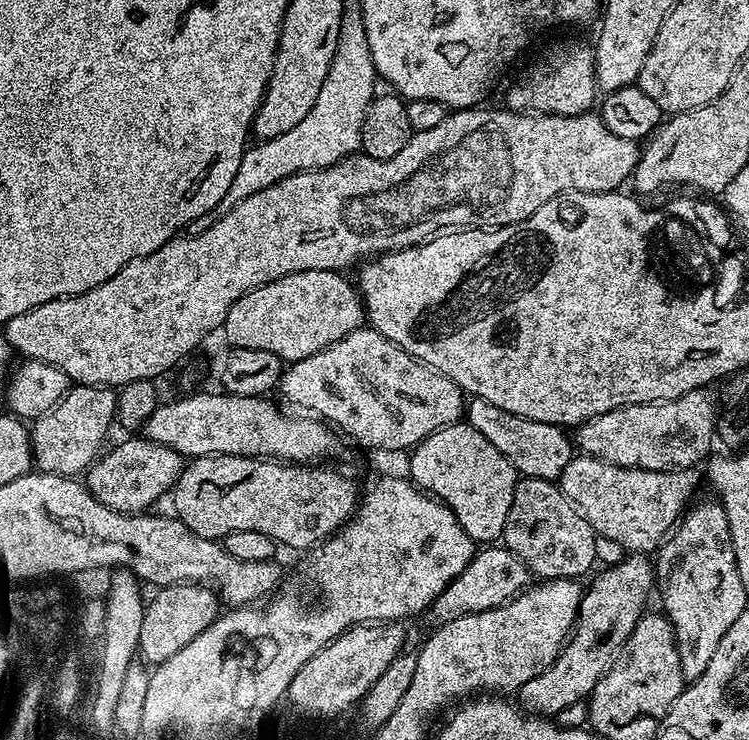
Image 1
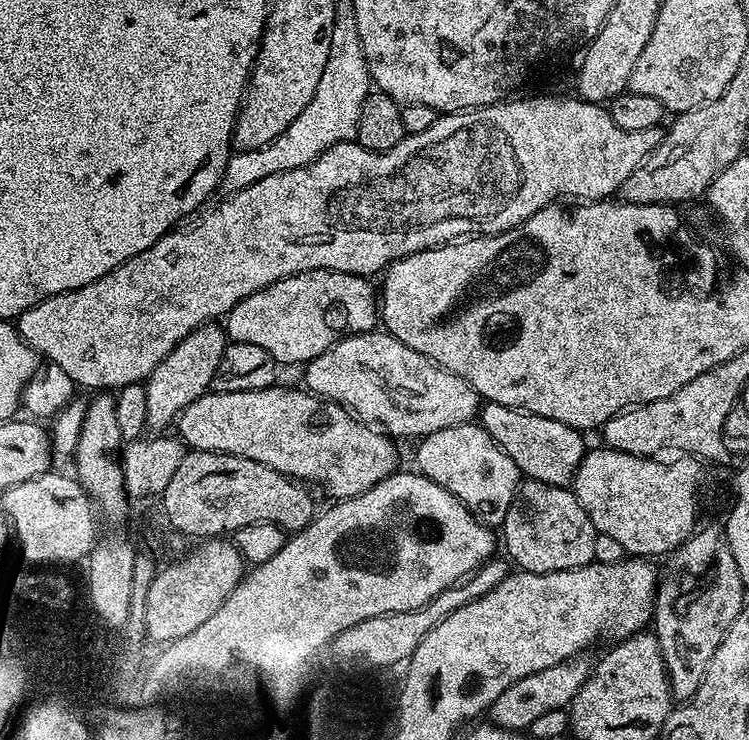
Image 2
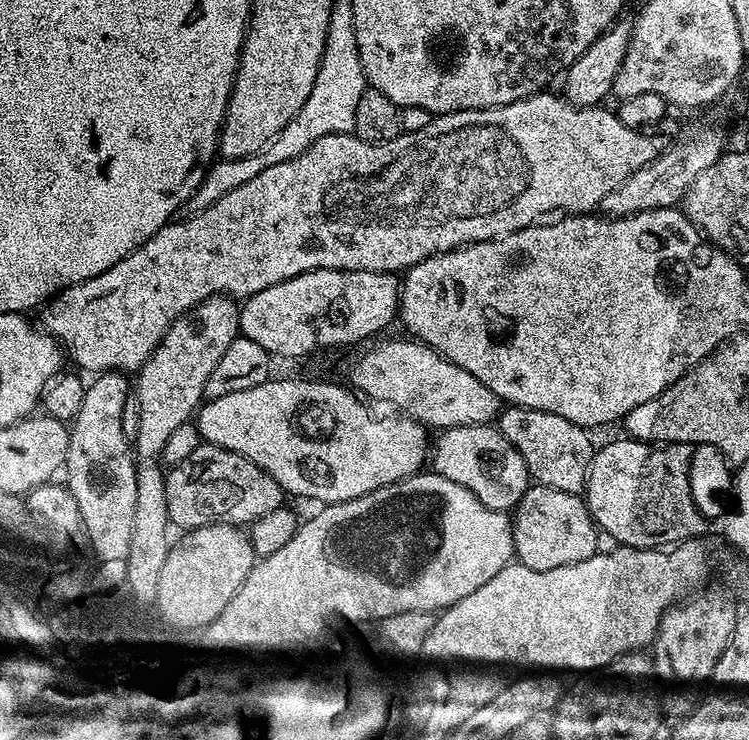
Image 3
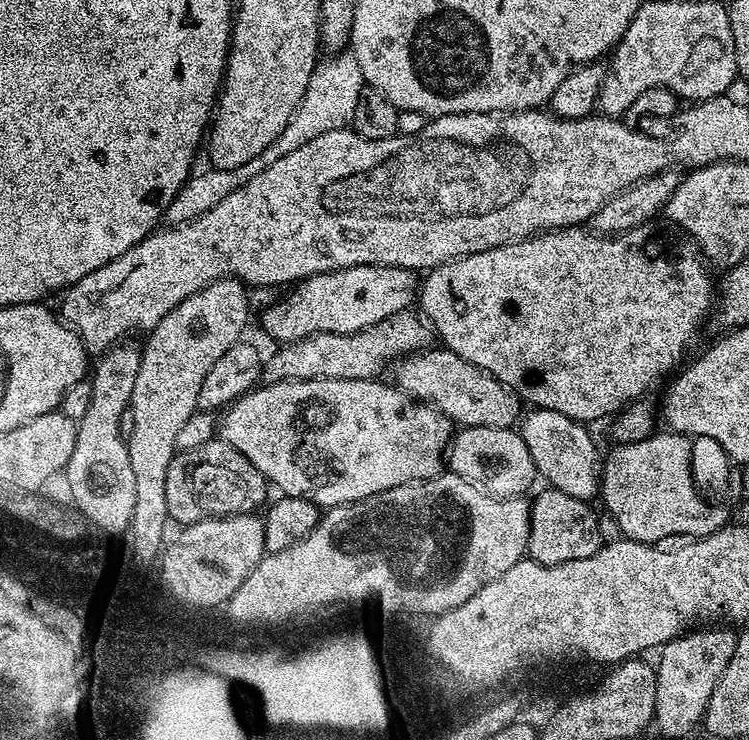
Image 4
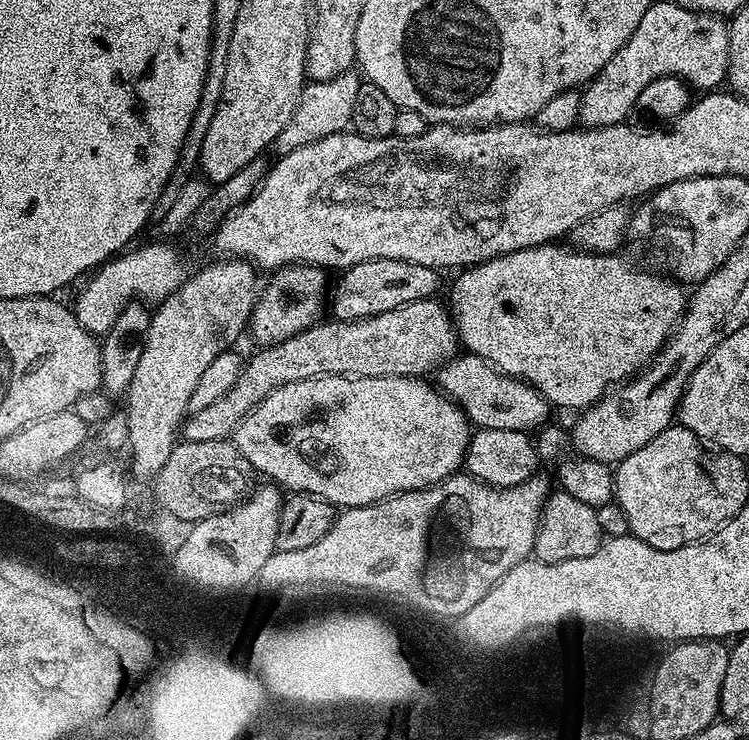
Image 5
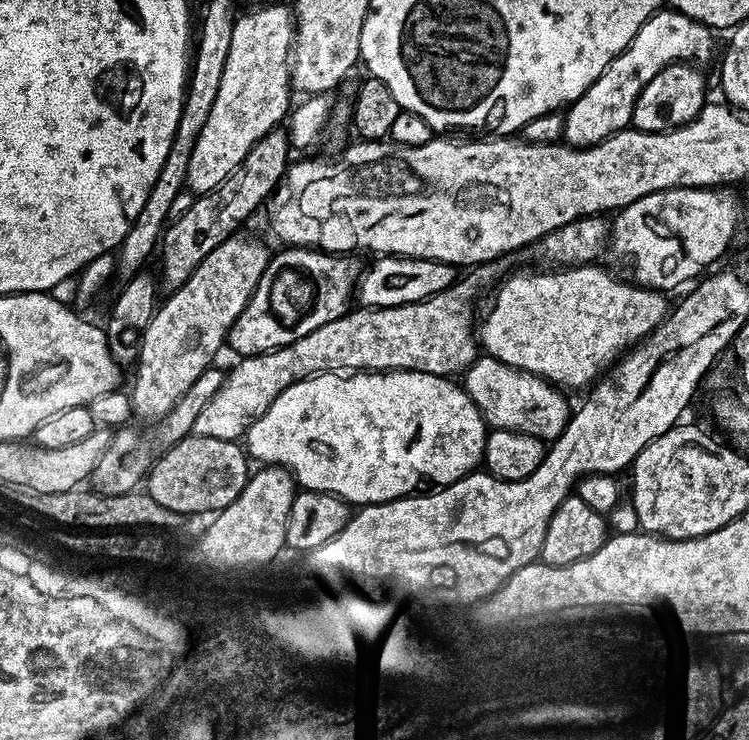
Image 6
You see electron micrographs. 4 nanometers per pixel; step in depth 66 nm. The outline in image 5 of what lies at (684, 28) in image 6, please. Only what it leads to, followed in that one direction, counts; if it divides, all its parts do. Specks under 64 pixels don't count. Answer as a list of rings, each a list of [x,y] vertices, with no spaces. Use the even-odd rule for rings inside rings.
[[[654,2],[646,14],[642,14],[638,30],[630,34],[622,50],[618,50],[596,79],[583,89],[579,123],[585,128],[625,123],[636,108],[638,94],[663,76],[679,76],[693,89],[716,90],[725,83],[727,74],[728,24],[721,17],[710,12],[695,12],[674,2]]]

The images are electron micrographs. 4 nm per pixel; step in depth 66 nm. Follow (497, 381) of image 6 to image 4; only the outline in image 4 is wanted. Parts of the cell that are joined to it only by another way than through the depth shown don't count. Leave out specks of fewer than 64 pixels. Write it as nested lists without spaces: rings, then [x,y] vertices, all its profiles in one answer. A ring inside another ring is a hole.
[[[429,347],[425,351],[403,357],[395,368],[394,383],[397,388],[401,388],[407,396],[431,404],[442,415],[447,416],[453,425],[465,428],[510,428],[521,419],[522,401],[511,388],[505,386],[501,380],[495,380],[486,370],[474,366],[474,362],[458,358],[458,354],[448,348]]]

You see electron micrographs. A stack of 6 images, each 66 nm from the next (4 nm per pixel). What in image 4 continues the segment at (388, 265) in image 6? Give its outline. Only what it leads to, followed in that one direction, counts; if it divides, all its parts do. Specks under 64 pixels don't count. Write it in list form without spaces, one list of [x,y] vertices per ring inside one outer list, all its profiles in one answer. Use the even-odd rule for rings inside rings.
[[[350,266],[333,272],[318,272],[299,281],[284,304],[272,304],[260,316],[264,332],[281,345],[292,344],[319,332],[354,334],[390,318],[390,314],[407,312],[418,300],[418,276],[411,268],[398,266]]]

